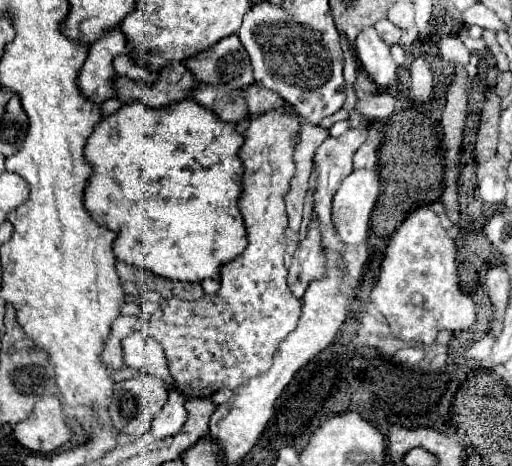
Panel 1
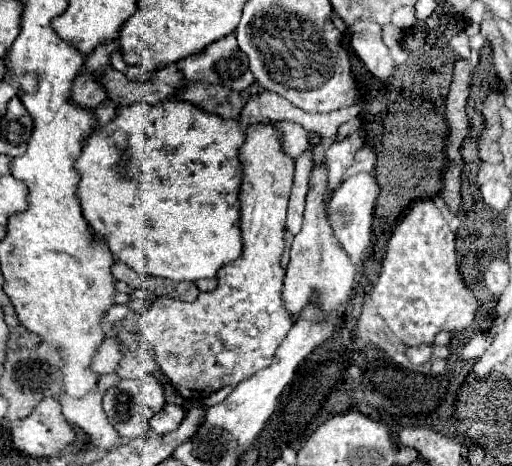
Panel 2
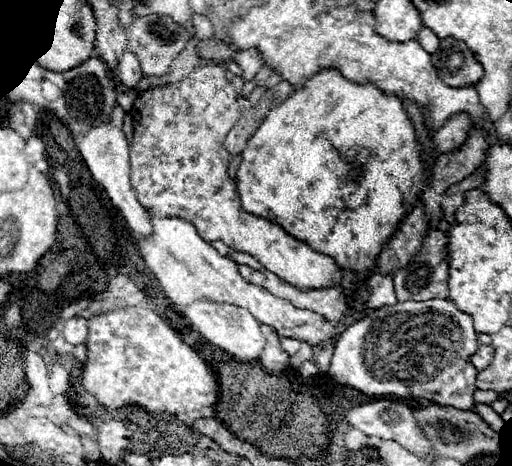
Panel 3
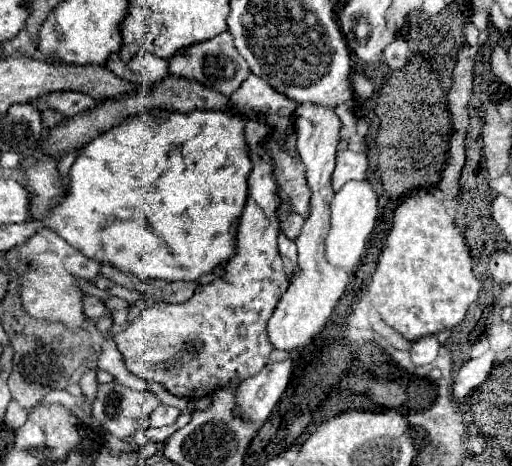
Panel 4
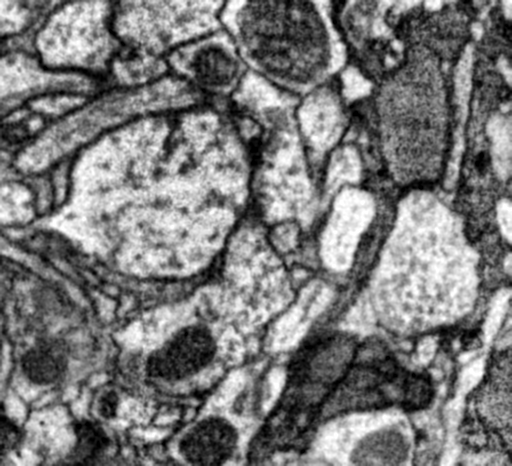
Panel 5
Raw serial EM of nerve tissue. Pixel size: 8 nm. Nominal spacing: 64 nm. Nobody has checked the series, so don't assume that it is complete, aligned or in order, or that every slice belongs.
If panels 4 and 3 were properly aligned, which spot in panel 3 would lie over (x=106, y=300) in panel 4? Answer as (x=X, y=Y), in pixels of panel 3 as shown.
(x=262, y=69)

